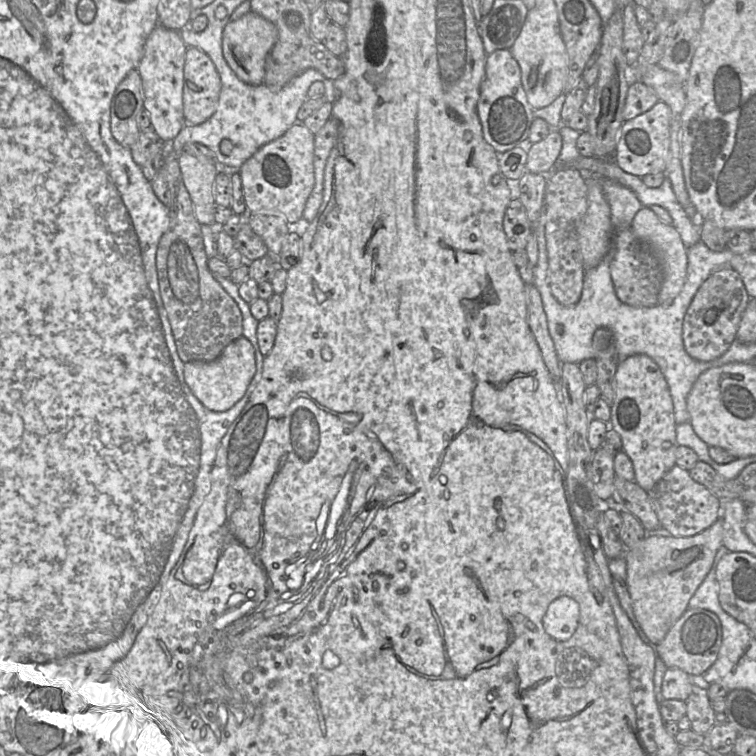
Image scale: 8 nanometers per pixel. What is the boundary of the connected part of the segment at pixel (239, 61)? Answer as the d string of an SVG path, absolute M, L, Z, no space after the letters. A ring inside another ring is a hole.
M249 11L241 18L230 21L223 30L223 55L239 79L250 85L261 85L265 80L266 59L278 39L276 26L264 17Z

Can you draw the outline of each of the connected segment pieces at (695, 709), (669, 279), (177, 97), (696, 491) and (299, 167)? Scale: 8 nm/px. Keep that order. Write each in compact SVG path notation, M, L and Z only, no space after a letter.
M696 683L692 686L692 691L686 704L686 717L690 720L691 730L698 734L705 735L716 724L715 712L710 706L710 698L707 689Z
M642 207L635 215L632 230L636 237L647 243L658 255L662 265L662 287L658 295L657 305L669 305L681 292L686 278L688 265L688 249L683 244L680 234L673 225L664 224L649 208Z
M158 24L146 40L137 67L144 91L144 109L149 113L152 128L163 142L171 142L187 124L184 118L184 64L188 46L179 31Z
M672 467L648 492L663 532L674 537L692 537L713 525L720 517L723 502L706 487L694 481L689 471Z
M300 122L292 125L283 136L262 146L239 169L248 214L259 211L277 211L289 224L296 224L303 218L306 202L315 184L314 174L315 135Z

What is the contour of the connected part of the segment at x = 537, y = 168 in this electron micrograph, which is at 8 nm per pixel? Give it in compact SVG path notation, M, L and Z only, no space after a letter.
M552 130L527 151L526 171L535 174L550 171L557 163L561 148L562 136L557 130Z

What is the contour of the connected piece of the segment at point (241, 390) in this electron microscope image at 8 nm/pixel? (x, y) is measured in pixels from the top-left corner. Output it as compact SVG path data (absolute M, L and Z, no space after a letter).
M243 336L231 342L213 362L193 361L184 365L184 381L189 390L204 407L214 412L232 408L245 395L255 373L255 351Z

